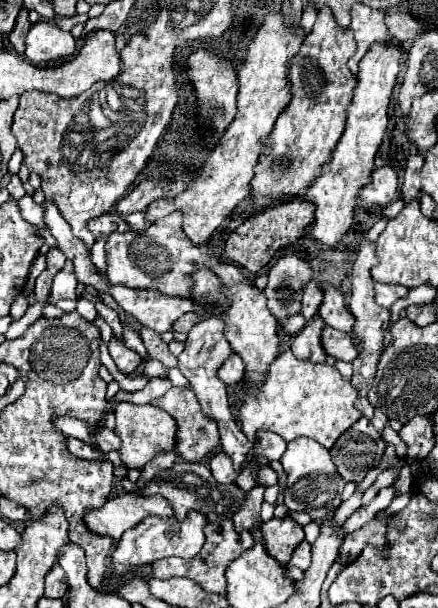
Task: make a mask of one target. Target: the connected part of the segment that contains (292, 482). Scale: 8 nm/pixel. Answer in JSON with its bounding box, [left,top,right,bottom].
[280,436,344,518]

